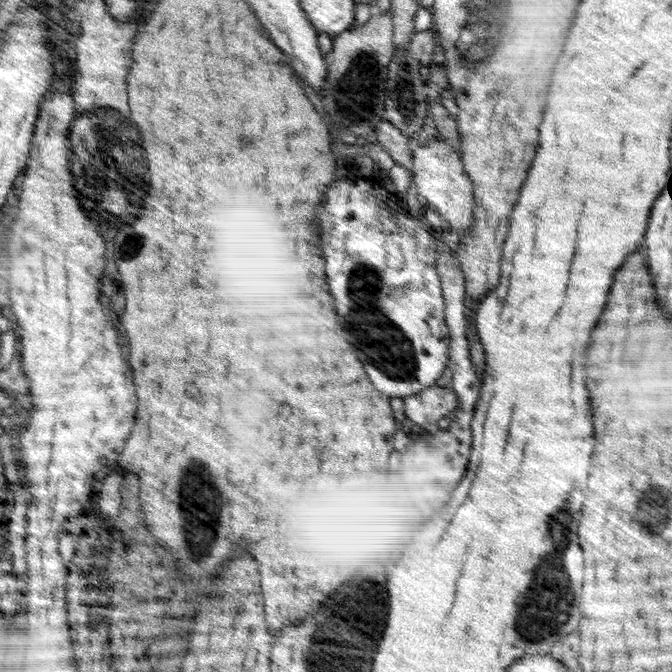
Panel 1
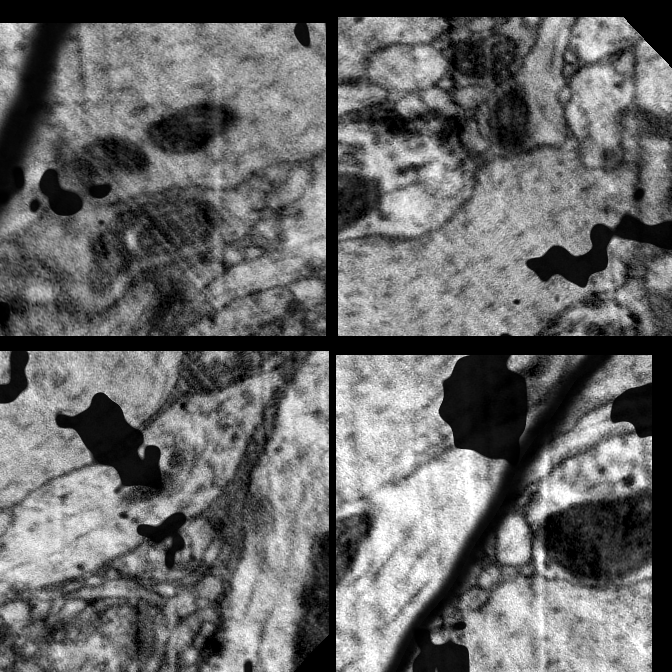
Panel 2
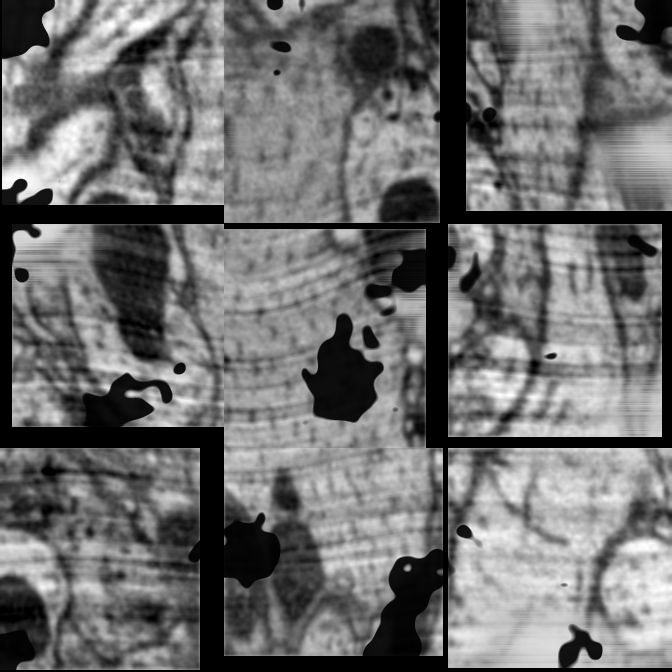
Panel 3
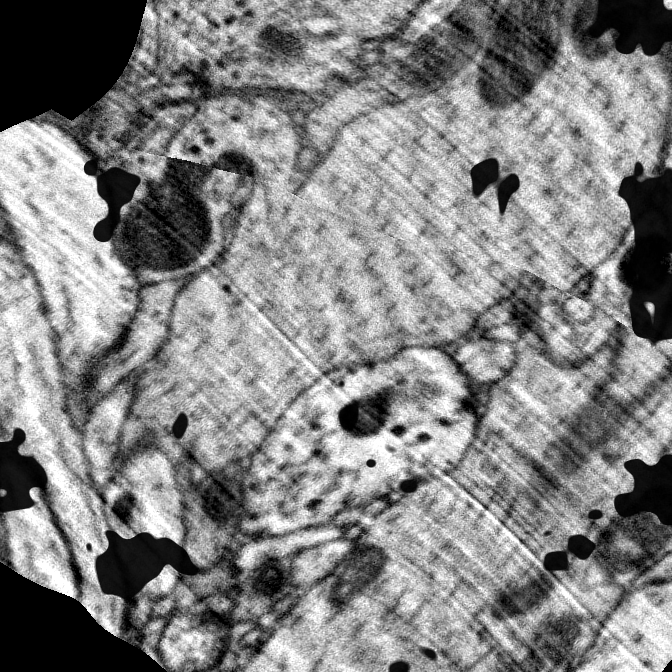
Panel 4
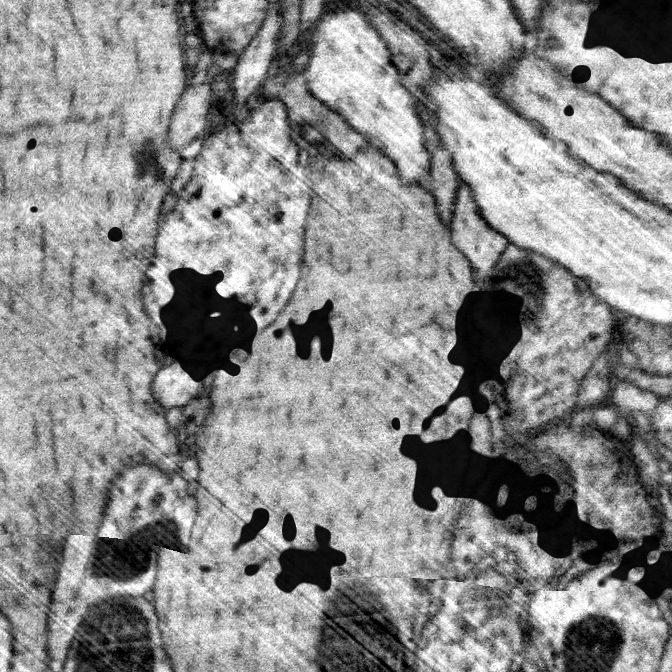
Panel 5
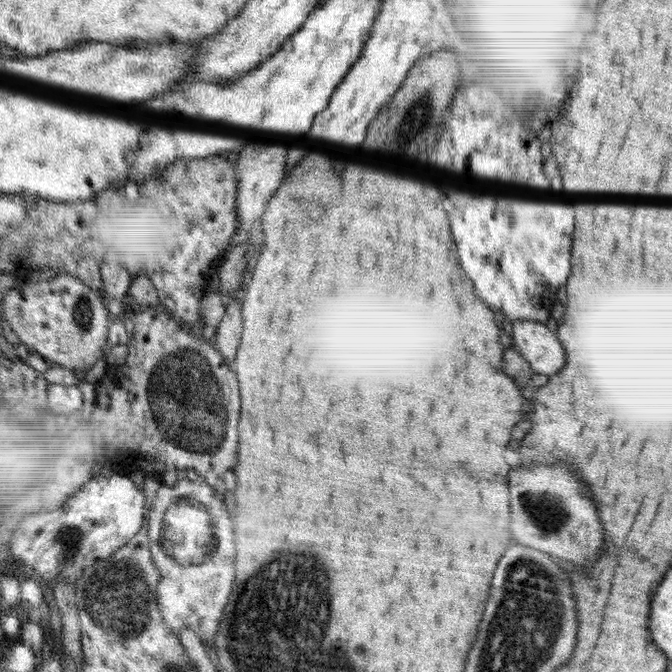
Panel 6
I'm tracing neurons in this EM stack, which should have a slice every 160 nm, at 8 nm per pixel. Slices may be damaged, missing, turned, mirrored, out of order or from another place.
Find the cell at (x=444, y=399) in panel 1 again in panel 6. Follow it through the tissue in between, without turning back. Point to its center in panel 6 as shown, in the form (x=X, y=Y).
(x=542, y=348)

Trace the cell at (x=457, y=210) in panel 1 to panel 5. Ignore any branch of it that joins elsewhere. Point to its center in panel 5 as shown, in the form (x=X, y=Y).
(x=189, y=119)

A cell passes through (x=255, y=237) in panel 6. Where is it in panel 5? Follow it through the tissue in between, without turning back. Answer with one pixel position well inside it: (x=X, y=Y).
(x=480, y=245)

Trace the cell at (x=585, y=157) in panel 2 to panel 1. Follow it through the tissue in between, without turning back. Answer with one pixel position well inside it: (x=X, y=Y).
(x=328, y=5)

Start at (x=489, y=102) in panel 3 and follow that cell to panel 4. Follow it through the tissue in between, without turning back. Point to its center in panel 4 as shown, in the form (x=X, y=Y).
(x=253, y=554)

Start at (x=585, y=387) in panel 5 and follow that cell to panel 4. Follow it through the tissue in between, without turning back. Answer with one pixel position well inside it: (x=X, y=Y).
(x=150, y=143)

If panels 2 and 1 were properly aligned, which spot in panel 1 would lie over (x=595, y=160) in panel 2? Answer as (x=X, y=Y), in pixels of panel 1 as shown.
(x=255, y=48)

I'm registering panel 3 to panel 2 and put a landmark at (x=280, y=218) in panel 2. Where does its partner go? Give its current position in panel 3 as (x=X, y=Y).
(x=151, y=470)

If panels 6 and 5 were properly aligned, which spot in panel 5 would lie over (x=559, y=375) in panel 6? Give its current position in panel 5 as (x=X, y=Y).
(x=162, y=404)

